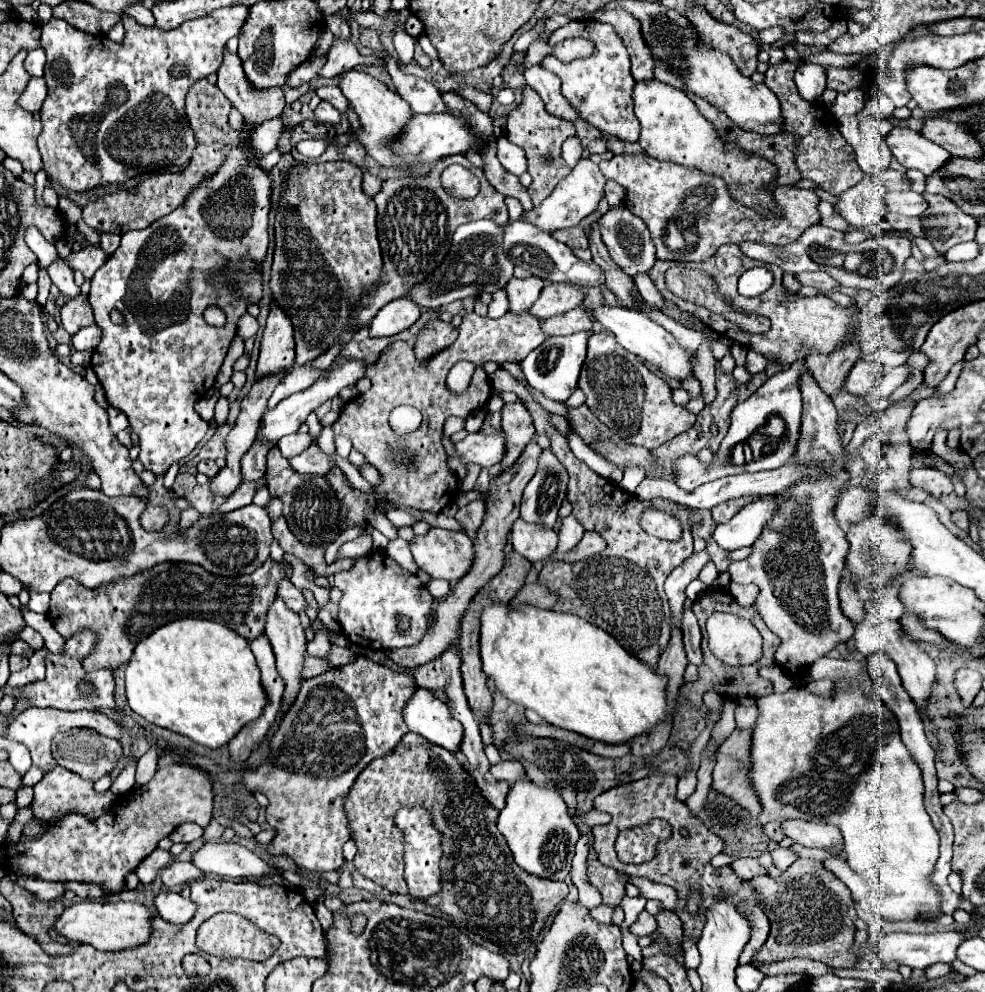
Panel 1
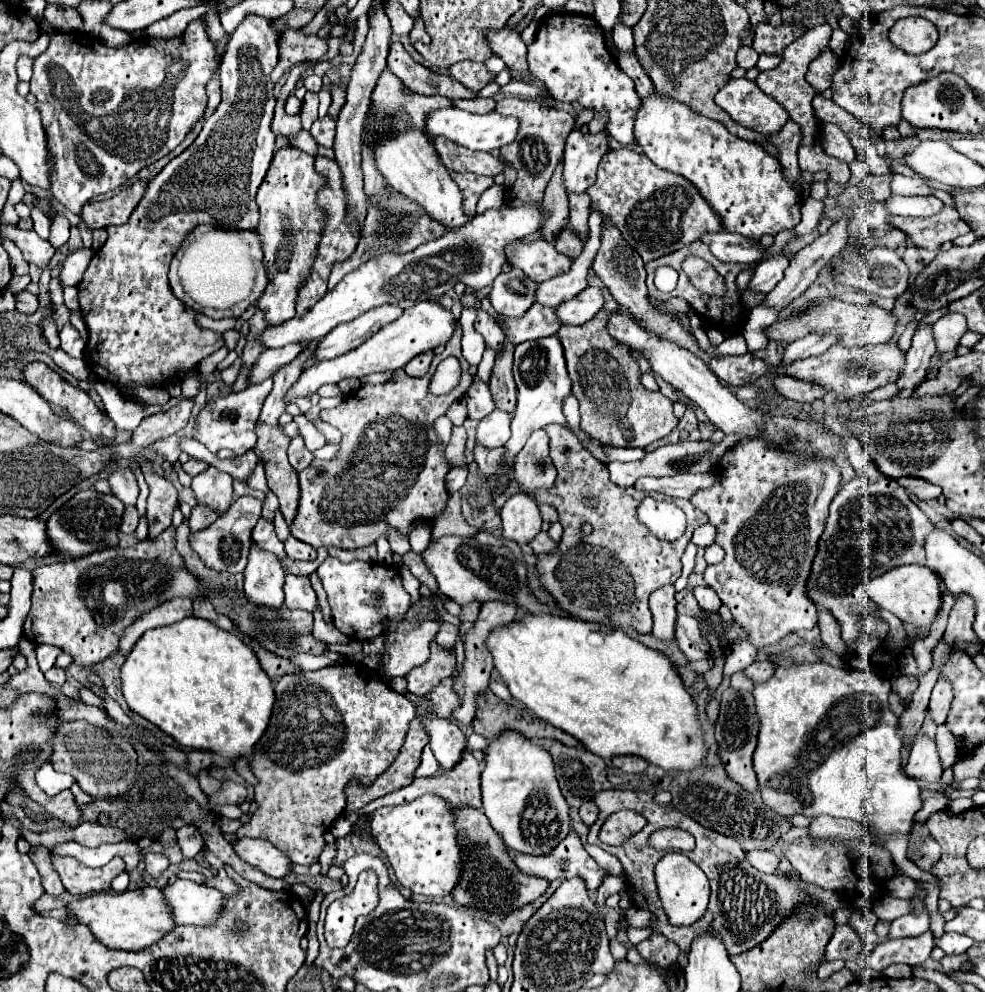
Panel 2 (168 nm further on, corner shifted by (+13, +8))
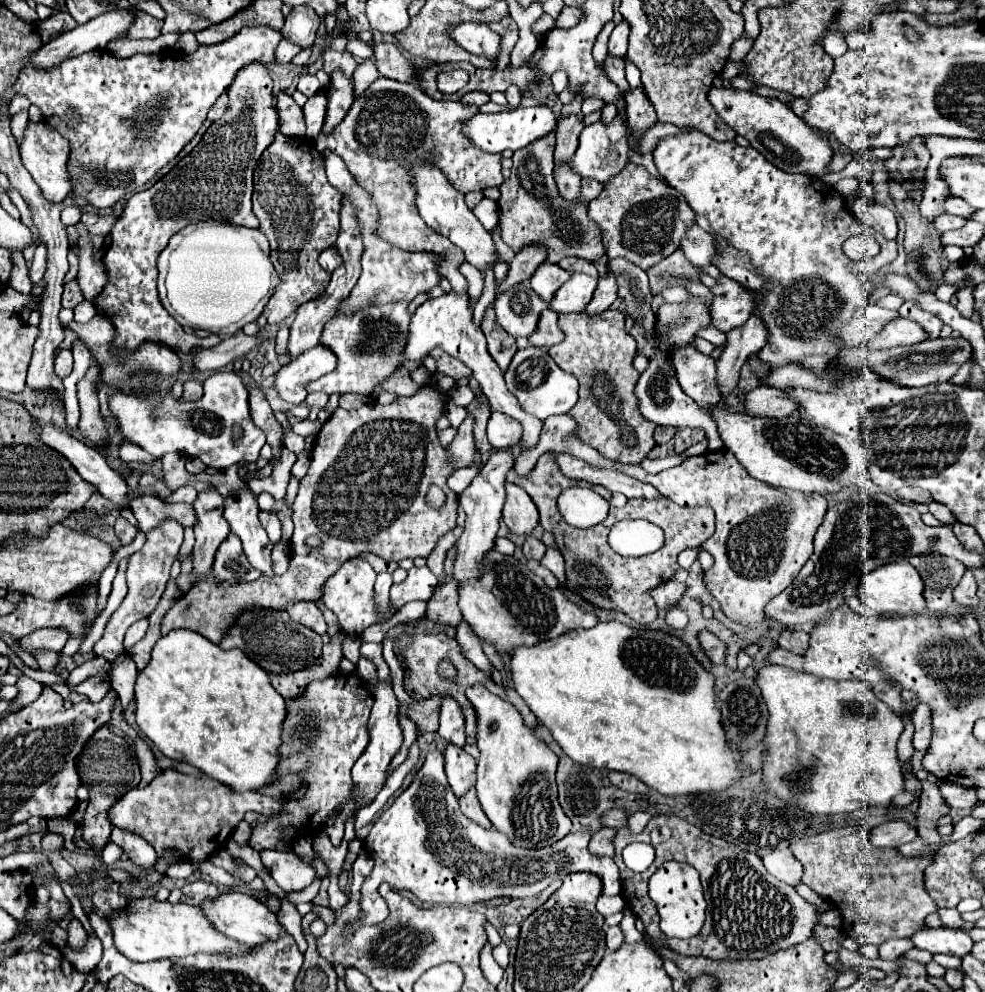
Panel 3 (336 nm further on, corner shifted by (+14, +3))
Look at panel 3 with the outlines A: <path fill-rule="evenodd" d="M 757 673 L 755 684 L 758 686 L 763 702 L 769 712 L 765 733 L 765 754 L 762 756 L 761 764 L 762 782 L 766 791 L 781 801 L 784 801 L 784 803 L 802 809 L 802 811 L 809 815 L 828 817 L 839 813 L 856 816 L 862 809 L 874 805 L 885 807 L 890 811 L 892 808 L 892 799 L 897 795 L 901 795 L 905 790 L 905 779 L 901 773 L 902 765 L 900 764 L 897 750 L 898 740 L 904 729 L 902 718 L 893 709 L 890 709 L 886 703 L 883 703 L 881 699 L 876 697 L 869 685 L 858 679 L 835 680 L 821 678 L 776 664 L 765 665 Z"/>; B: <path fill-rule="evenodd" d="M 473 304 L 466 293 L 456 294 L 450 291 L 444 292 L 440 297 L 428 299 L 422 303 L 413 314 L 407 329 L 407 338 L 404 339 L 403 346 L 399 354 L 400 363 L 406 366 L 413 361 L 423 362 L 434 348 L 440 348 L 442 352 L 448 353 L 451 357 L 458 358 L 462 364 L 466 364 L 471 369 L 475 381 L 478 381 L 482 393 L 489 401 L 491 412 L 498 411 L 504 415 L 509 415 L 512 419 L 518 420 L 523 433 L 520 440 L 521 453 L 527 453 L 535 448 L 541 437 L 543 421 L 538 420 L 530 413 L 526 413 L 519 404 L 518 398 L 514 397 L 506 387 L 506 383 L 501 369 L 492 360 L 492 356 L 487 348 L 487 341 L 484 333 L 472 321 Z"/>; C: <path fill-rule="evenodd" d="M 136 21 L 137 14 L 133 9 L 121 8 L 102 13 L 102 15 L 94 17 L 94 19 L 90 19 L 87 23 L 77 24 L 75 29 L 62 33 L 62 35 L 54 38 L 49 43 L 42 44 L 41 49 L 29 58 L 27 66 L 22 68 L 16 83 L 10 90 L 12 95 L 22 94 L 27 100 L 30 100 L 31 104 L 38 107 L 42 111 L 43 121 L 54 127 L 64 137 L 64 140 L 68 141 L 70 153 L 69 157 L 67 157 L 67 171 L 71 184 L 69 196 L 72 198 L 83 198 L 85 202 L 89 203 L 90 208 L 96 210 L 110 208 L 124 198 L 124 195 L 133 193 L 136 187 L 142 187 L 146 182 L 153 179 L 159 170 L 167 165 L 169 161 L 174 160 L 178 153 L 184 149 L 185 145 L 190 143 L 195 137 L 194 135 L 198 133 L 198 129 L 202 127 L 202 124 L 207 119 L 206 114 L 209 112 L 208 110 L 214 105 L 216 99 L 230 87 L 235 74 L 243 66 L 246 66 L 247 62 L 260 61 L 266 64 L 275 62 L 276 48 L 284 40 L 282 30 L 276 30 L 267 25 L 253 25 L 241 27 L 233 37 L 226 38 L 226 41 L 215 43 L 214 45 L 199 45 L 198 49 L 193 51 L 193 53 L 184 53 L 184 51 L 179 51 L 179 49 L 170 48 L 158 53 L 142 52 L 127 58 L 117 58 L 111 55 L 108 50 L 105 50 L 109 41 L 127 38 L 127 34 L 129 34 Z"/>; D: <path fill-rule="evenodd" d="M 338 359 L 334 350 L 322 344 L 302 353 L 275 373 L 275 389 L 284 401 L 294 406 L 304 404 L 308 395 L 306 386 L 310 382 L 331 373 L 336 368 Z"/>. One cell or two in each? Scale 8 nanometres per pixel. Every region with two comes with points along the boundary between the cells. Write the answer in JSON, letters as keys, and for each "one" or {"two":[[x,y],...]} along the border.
{"A":"one","B":"one","C":{"two":[[104,49],[94,48],[76,56],[70,56],[51,67],[27,66]]},"D":"one"}

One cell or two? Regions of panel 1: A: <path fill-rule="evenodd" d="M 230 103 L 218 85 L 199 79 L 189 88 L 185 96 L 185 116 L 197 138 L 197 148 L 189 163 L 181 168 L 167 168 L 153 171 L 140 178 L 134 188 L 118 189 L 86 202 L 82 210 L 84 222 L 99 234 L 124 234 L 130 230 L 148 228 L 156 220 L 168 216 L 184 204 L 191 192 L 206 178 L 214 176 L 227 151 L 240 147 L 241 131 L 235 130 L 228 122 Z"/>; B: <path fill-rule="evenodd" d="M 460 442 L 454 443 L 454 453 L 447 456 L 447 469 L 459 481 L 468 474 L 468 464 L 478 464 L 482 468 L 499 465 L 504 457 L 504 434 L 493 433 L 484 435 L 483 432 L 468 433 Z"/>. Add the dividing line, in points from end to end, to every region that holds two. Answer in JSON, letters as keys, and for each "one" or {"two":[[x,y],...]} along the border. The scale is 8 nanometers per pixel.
{"A":"one","B":"one"}

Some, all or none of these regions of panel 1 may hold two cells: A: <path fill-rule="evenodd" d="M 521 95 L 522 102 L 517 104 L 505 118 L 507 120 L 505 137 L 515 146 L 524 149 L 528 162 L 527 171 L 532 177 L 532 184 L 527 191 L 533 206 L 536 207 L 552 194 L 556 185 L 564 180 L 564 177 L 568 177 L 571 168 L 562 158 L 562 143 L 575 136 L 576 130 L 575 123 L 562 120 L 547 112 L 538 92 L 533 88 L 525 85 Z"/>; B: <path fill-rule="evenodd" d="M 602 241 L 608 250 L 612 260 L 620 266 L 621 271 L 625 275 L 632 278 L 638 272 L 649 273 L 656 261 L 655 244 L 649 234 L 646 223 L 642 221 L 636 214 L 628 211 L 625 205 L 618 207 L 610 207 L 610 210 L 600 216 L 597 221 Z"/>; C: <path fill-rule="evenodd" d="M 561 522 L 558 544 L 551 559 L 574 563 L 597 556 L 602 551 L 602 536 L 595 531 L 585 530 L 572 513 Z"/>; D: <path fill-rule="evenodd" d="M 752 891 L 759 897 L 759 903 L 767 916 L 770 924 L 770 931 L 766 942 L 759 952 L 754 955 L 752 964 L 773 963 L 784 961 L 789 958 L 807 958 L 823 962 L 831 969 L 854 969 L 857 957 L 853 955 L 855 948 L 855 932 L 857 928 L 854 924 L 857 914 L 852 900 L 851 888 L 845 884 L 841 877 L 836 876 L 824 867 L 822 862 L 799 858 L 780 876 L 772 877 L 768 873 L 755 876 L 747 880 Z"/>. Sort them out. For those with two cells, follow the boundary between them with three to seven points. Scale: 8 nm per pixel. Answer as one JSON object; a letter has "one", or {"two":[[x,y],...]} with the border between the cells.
{"A":"one","B":"one","C":{"two":[[585,530],[582,537],[571,549],[564,553],[555,553]]},"D":"one"}

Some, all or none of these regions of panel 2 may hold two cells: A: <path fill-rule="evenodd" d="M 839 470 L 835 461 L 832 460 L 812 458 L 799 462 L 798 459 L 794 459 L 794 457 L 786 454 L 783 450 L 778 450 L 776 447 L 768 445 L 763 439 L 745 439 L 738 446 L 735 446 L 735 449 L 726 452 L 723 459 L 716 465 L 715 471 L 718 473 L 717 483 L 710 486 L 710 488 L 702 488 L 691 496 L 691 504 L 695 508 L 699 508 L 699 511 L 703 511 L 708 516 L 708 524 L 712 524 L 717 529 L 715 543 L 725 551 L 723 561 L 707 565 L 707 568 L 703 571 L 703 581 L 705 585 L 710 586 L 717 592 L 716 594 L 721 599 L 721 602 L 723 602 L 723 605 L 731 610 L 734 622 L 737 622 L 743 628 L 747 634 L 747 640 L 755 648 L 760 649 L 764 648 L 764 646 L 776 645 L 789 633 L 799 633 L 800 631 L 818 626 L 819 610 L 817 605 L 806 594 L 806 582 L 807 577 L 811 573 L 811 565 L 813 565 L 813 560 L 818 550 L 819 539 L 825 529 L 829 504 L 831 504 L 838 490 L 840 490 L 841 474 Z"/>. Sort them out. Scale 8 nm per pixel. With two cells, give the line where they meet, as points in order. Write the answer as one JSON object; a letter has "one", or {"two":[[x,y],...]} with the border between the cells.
{"A":"one"}

